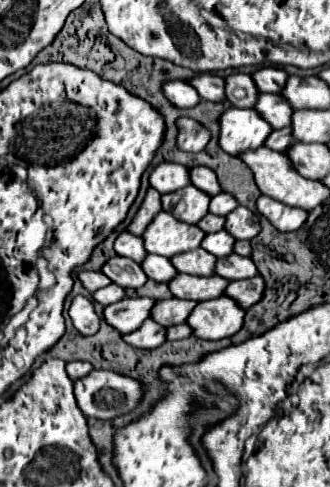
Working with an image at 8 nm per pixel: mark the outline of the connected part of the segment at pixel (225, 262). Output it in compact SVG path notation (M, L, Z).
M230 253L228 257L222 257L216 261L216 275L224 277L226 281L238 281L238 279L250 279L258 275L254 261L250 257L240 257L236 253Z

